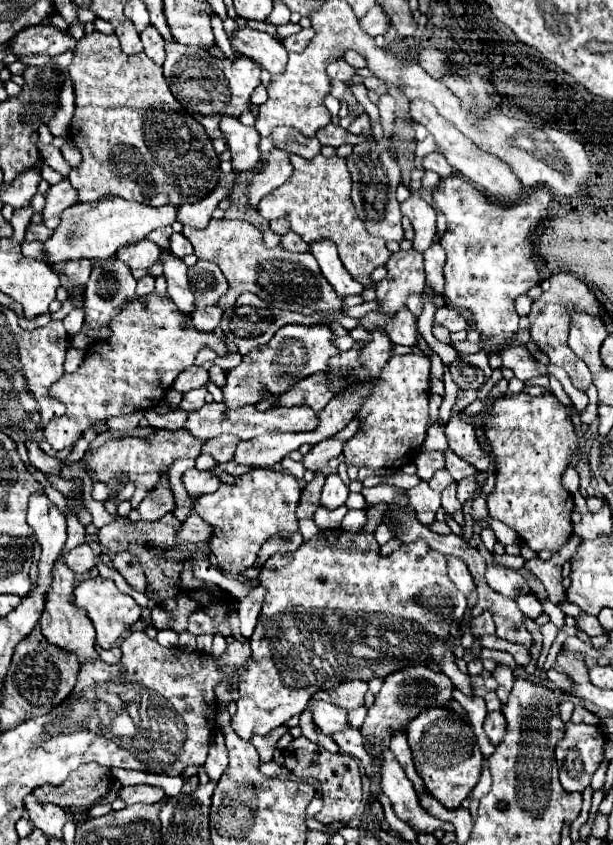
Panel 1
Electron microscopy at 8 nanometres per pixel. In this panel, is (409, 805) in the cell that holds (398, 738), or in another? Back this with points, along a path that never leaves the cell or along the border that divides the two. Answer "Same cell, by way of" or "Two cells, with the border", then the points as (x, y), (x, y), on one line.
Two cells, with the border (386, 746), (390, 749), (390, 752), (393, 752), (397, 761), (399, 761), (418, 794)

